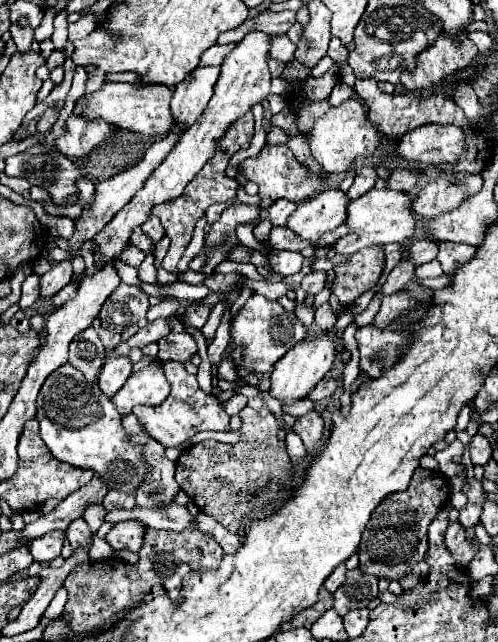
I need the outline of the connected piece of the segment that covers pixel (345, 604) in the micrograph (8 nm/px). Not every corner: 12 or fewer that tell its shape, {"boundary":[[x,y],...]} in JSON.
{"boundary":[[360,567],[346,571],[334,593],[334,609],[344,617],[376,597],[378,579]]}

